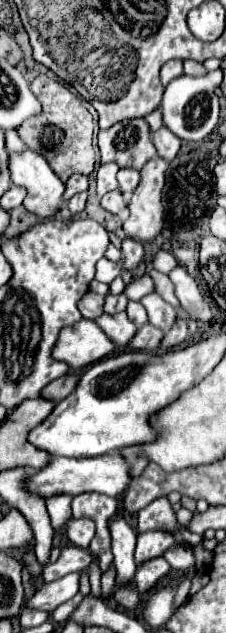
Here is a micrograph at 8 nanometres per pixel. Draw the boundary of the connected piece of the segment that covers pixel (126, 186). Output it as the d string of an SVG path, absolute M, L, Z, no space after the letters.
M121 168L119 174L117 174L117 180L119 180L119 190L123 192L123 196L129 200L137 182L141 180L139 172L137 170L131 170L131 168Z

